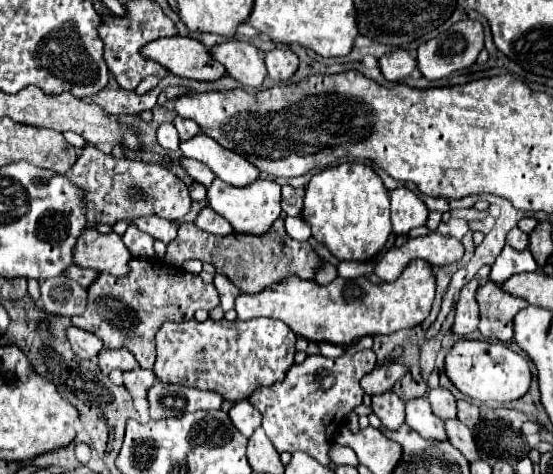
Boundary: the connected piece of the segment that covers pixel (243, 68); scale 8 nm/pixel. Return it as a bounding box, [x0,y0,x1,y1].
[212,40,266,88]

